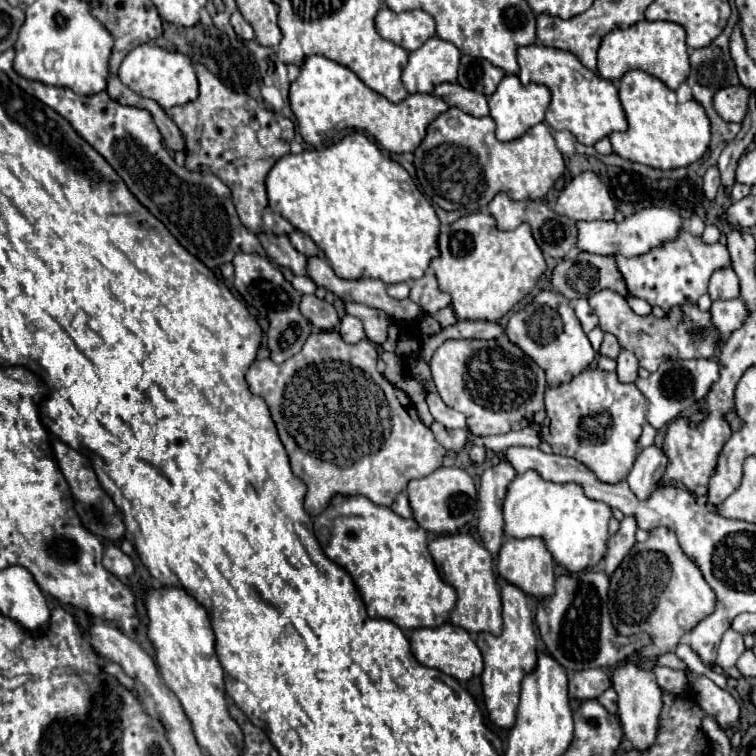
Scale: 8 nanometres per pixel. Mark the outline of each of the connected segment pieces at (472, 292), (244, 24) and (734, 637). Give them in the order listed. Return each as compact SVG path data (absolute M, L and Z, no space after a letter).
M467 214L453 222L445 234L439 236L441 256L431 262L431 270L437 276L439 288L453 298L453 310L459 320L487 320L497 322L507 312L513 310L527 294L533 292L539 278L547 270L547 262L543 258L541 248L537 246L529 224L521 224L511 232L501 232L495 226L495 220L489 214Z
M235 12L231 16L231 26L233 26L233 30L235 30L235 34L239 38L243 38L243 40L251 40L253 38L253 28L249 26L249 22L239 12Z
M727 630L721 638L721 644L719 644L719 652L717 652L717 660L715 664L723 670L735 666L737 658L745 652L745 644L743 644L743 636L735 630Z

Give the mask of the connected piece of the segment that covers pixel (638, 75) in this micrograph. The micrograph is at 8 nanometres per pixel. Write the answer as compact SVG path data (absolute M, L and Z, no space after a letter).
M643 70L627 72L619 82L619 100L627 114L629 128L625 132L611 134L609 140L613 144L613 152L621 158L659 170L673 170L697 162L707 152L711 132L703 106L695 100L679 102L675 92L659 78Z

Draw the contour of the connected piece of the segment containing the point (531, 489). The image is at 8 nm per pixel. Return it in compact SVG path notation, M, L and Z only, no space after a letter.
M531 470L515 476L515 480L507 486L507 496L503 500L503 534L507 538L541 538L553 560L569 574L593 568L605 556L609 518L611 508L603 502L589 500L579 484L547 482Z

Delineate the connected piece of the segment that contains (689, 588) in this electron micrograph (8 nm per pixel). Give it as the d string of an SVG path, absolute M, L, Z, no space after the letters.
M655 528L649 532L649 540L643 544L637 542L611 574L607 608L613 626L621 636L639 632L651 636L651 644L639 648L637 656L655 660L665 652L675 652L681 636L715 610L715 592L711 592L711 586L703 580L699 568L683 556L675 532L669 528Z

